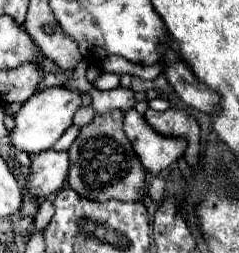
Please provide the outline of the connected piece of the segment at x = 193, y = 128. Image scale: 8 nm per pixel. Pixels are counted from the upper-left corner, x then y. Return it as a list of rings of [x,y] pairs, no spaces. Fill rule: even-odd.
[[[167,109],[167,111],[153,111],[145,113],[147,121],[155,131],[161,135],[183,135],[187,137],[188,146],[184,157],[193,165],[197,162],[200,145],[200,128],[197,121],[185,109]]]

